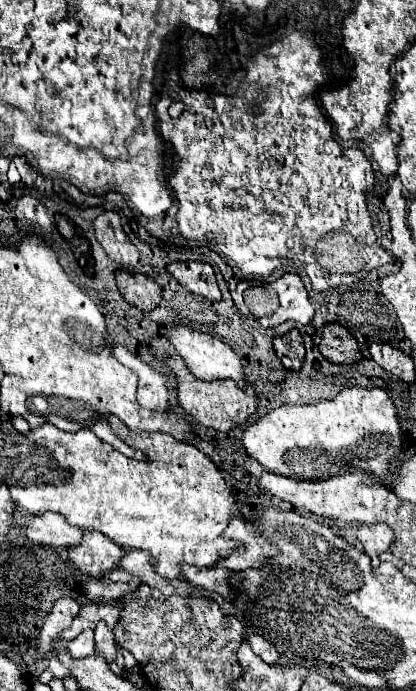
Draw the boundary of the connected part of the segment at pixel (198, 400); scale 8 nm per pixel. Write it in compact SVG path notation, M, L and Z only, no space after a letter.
M177 354L165 356L165 362L177 376L179 404L183 406L183 410L189 416L193 416L193 420L197 424L203 424L203 426L219 430L219 432L227 432L239 424L245 424L249 420L249 416L253 416L259 410L259 396L251 384L247 384L241 390L233 380L211 380L211 382L199 380L191 374L191 370L185 366L185 362L181 362L181 358L177 358Z

